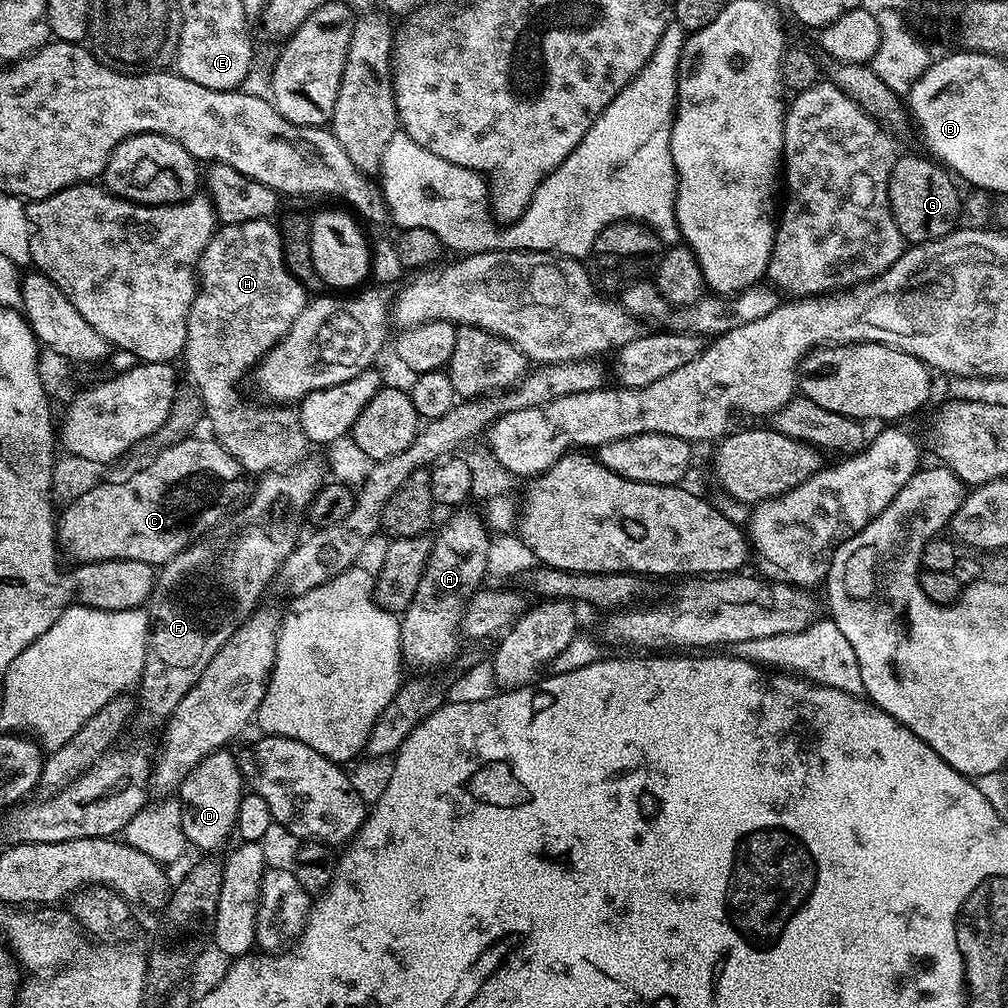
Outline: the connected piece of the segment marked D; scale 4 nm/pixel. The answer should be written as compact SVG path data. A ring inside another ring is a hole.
M221 750L202 758L190 774L180 783L178 803L181 810L182 830L192 848L201 848L201 853L216 854L236 831L238 806L246 791L240 761L232 750Z

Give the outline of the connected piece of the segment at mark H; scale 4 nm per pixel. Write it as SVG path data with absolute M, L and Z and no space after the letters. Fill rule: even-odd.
M271 219L217 227L212 241L200 256L198 287L188 315L182 365L188 371L187 379L202 396L204 415L207 423L212 423L211 435L243 466L245 473L287 470L297 467L309 455L310 445L295 407L265 406L260 402L247 404L236 389L236 383L243 376L245 379L262 357L288 333L290 326L294 326L294 318L302 314L305 303L306 289L286 266L280 230Z

